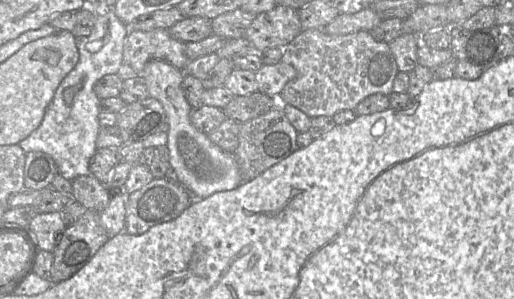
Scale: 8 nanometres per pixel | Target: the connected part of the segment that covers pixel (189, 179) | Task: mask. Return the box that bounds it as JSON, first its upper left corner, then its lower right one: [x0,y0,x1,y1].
[142,60,242,199]

